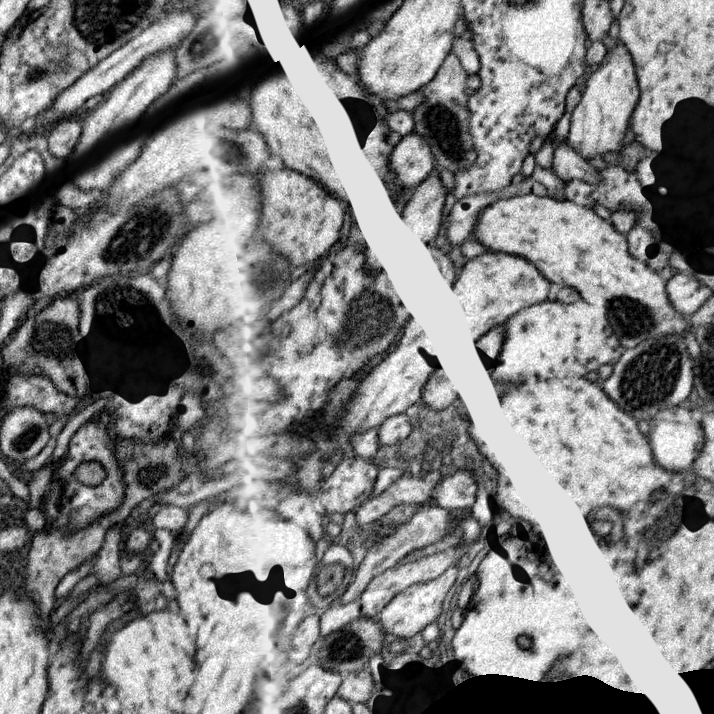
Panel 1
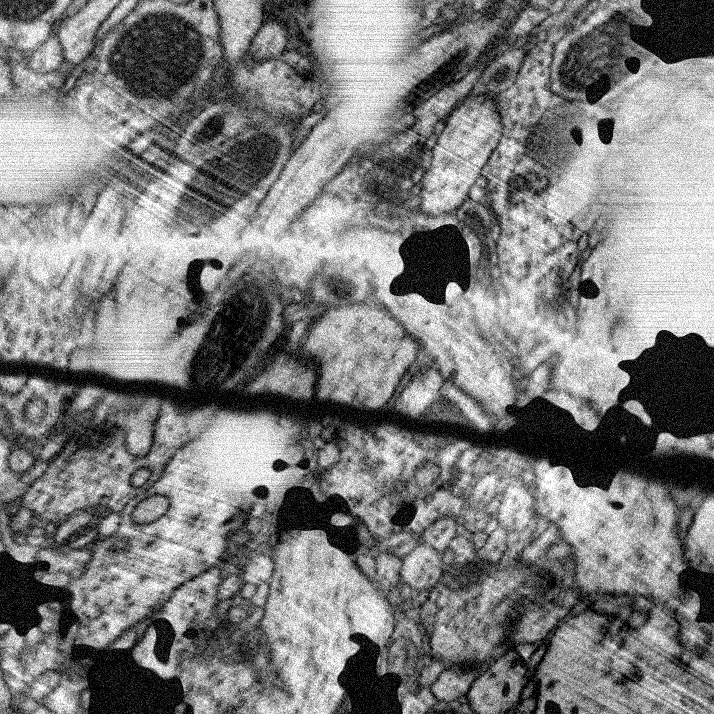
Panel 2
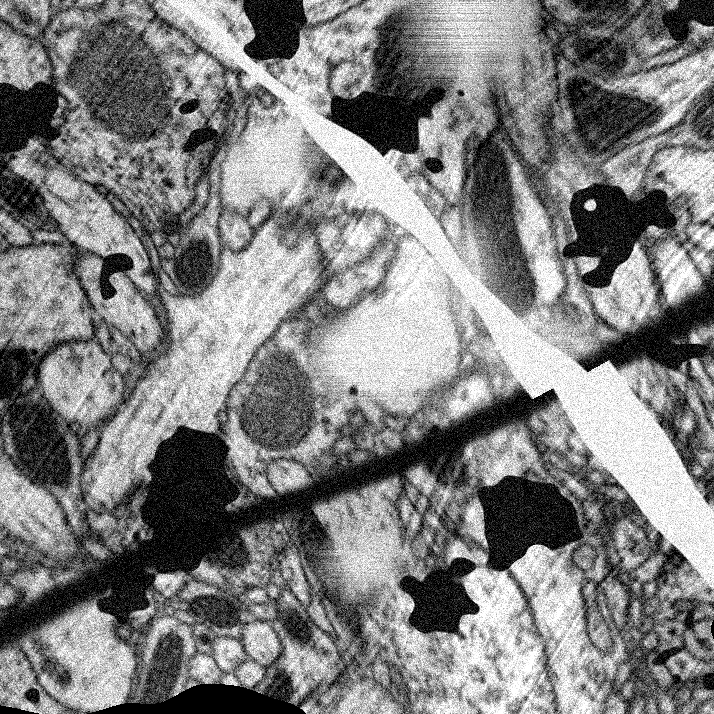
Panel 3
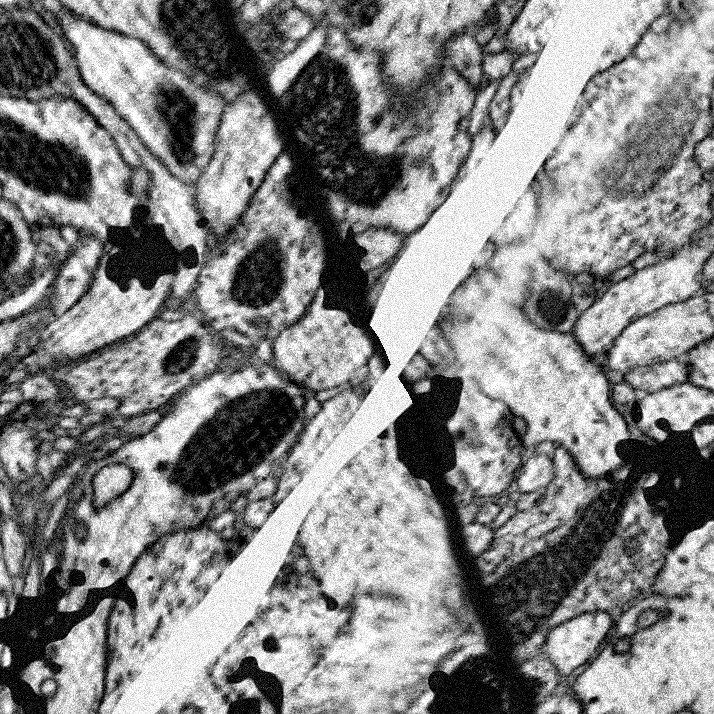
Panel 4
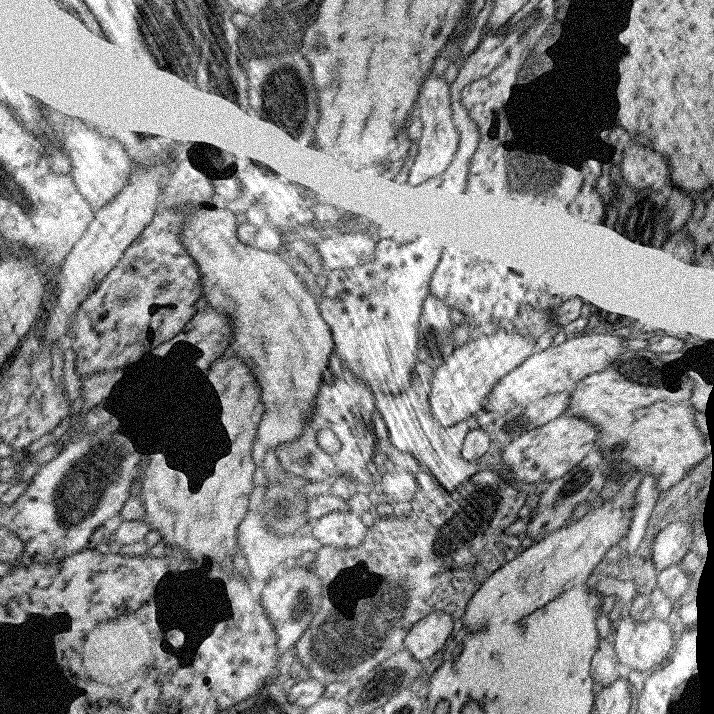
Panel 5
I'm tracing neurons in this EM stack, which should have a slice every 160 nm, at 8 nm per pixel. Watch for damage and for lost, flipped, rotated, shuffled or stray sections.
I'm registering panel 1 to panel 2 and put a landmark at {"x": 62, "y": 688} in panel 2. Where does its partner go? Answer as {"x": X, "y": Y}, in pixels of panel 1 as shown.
{"x": 11, "y": 617}

